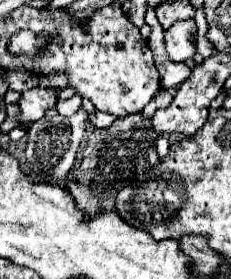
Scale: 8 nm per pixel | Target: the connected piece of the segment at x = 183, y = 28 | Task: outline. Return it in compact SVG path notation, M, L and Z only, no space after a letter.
M193 19L189 21L177 21L171 29L165 31L165 49L169 61L187 61L195 55L195 45L189 41L191 35L195 35L197 25Z

